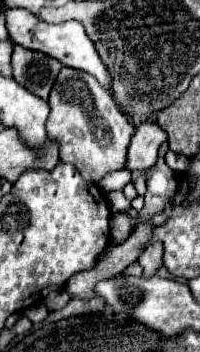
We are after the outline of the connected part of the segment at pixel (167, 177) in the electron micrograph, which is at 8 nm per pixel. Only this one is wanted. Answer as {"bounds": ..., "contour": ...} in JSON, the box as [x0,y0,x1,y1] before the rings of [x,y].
{"bounds":[134,142,178,224],"contour":[[[164,142],[160,146],[158,164],[152,170],[146,172],[146,180],[148,180],[148,192],[144,194],[146,204],[144,204],[144,210],[140,212],[140,216],[134,220],[134,224],[138,224],[138,222],[162,212],[176,196],[178,182],[176,182],[176,174],[164,162],[166,150],[168,150],[168,142]]]}

